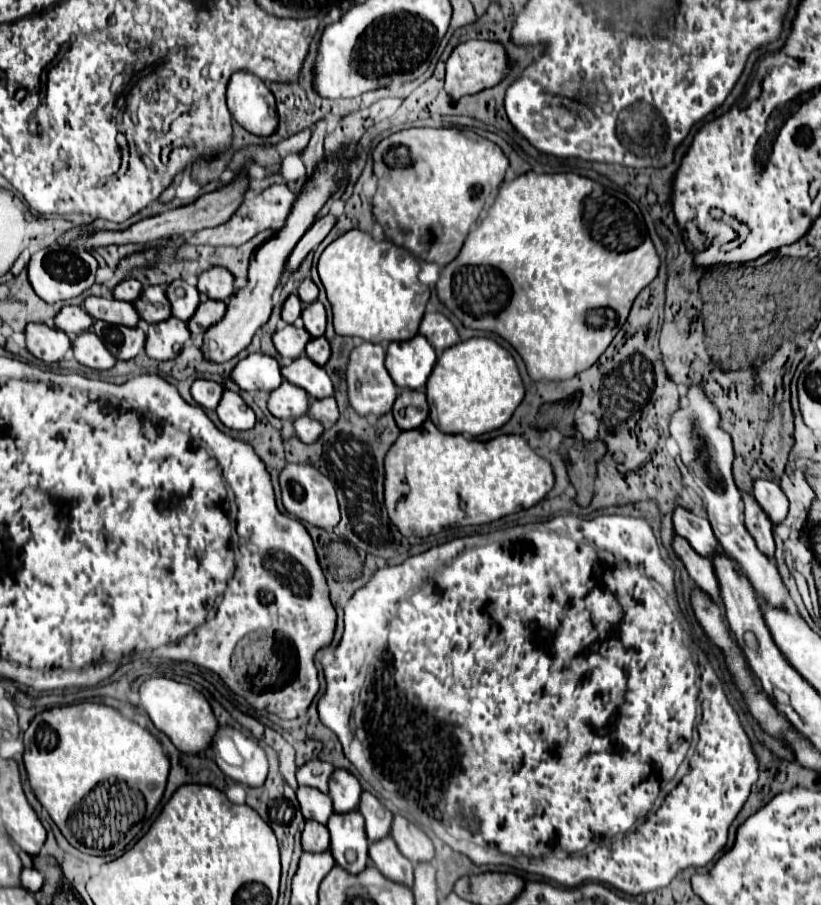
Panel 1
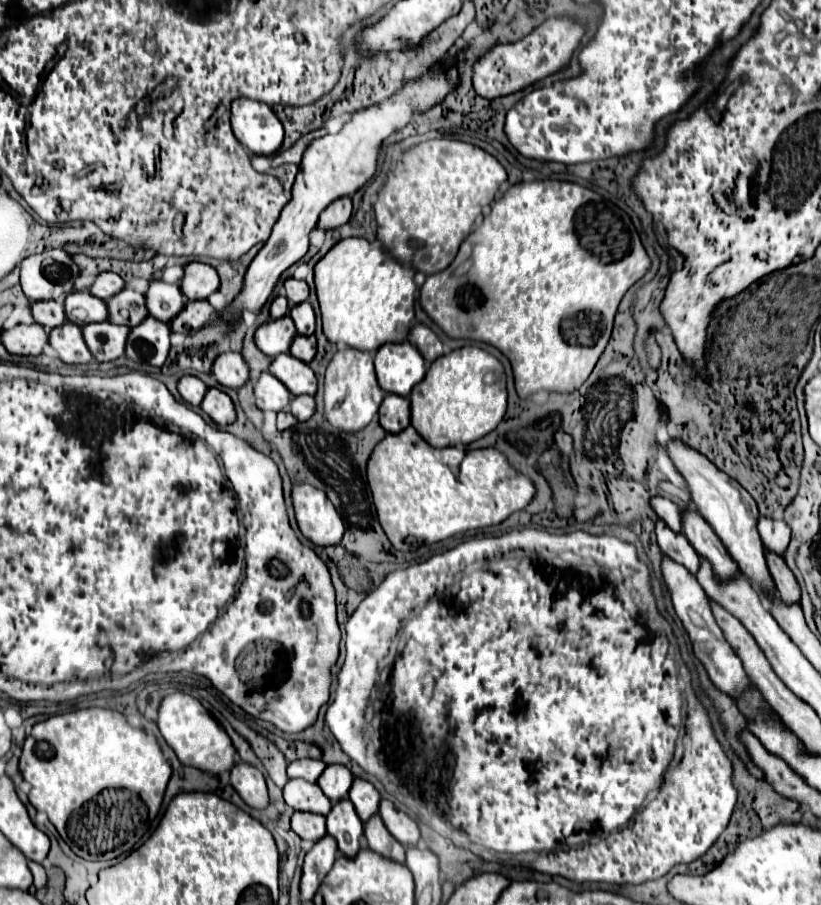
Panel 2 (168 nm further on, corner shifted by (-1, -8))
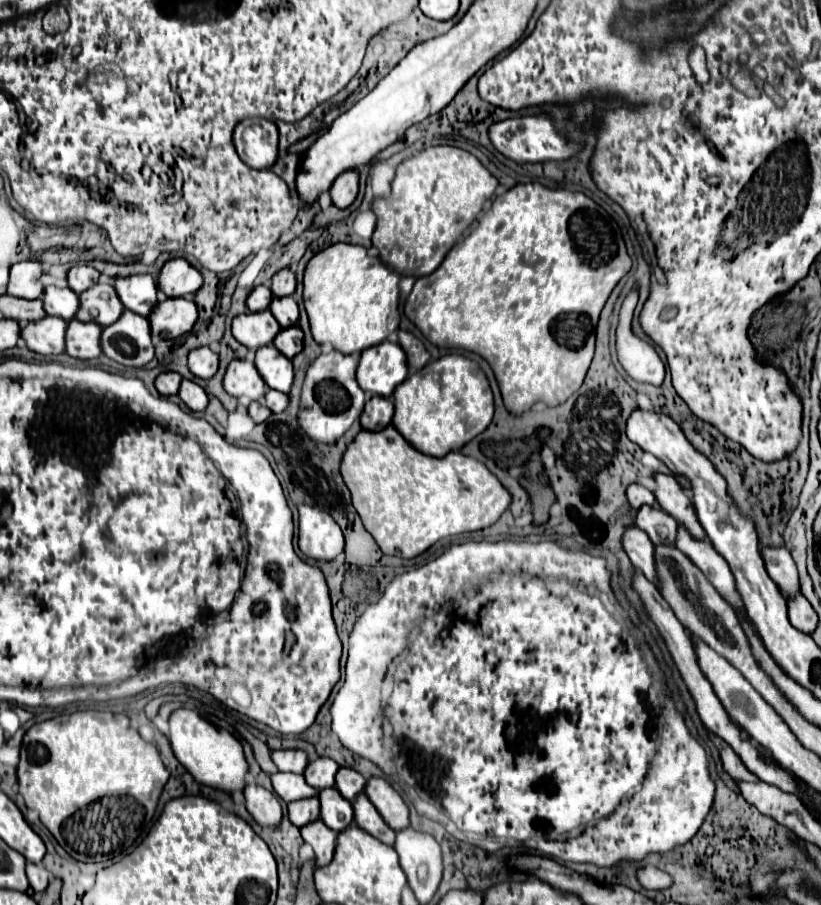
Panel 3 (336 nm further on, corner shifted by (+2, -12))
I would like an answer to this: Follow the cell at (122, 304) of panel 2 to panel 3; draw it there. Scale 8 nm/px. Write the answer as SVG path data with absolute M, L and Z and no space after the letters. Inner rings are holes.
M104 273L100 275L96 285L78 295L80 295L80 315L76 315L78 321L92 321L106 327L114 323L124 311L112 287L112 279Z

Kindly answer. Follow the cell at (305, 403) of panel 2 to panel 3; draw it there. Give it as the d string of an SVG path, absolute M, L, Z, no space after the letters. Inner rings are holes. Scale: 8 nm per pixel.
M268 389L266 395L264 395L264 405L272 411L272 413L280 413L286 409L288 405L288 395L280 393L280 391L274 391L274 389Z

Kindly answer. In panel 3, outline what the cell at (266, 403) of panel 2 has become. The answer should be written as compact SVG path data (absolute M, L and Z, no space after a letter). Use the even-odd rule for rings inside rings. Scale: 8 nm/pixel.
M232 359L226 367L222 383L226 393L236 397L244 405L250 401L262 401L268 389L250 359Z

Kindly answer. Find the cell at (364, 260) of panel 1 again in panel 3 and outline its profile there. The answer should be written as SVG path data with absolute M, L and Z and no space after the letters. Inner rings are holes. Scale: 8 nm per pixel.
M334 243L316 253L304 271L304 309L308 313L310 331L316 343L330 343L340 353L360 353L368 347L382 343L392 331L398 329L398 281L400 275L388 269L378 257L370 257L364 247L350 243Z

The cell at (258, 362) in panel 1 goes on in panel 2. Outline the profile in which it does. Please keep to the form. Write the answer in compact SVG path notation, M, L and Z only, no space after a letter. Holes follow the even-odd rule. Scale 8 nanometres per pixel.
M223 353L213 363L213 375L223 387L239 389L247 381L253 379L249 363L241 357L241 353Z

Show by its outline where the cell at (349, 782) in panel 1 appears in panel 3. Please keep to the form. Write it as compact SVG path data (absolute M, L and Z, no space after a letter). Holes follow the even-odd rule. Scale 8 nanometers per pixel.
M316 757L308 761L308 767L304 769L304 777L308 781L308 785L312 785L314 789L326 789L326 787L334 787L334 777L338 771L338 763L332 761L330 757Z

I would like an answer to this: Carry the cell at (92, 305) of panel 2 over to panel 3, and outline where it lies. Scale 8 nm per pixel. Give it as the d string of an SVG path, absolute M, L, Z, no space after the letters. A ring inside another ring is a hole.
M54 285L44 287L42 303L46 315L56 315L62 317L64 321L72 321L78 311L78 297L68 287L54 287Z

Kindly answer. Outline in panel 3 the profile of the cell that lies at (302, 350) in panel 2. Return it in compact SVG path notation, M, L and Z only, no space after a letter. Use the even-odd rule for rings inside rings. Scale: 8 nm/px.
M300 327L282 329L280 335L276 335L276 341L272 341L288 359L292 359L296 353L302 351L302 331Z

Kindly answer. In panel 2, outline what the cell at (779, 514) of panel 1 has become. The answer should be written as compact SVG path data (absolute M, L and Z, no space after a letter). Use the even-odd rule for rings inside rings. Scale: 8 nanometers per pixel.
M761 517L759 519L759 535L767 549L775 551L777 555L783 555L785 547L789 545L791 529L783 521L771 521L767 517Z

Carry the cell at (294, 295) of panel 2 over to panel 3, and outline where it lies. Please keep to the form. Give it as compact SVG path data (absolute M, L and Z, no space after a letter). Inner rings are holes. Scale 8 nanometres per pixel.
M280 269L274 277L272 277L272 293L276 297L286 297L286 295L292 295L294 289L296 289L296 279L294 279L294 273L290 269Z

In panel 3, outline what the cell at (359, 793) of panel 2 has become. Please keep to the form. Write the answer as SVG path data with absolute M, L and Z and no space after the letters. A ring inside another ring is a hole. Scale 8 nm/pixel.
M340 767L340 771L336 773L336 787L348 801L352 801L360 791L364 791L364 783L366 779L350 767Z

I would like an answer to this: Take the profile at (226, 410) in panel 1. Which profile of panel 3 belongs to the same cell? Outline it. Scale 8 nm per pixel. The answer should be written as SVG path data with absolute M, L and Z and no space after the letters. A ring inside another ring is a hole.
M182 379L178 397L180 397L192 411L204 411L206 405L208 405L208 395L206 395L206 391L204 391L200 385L196 385L194 381L188 381L188 379Z

